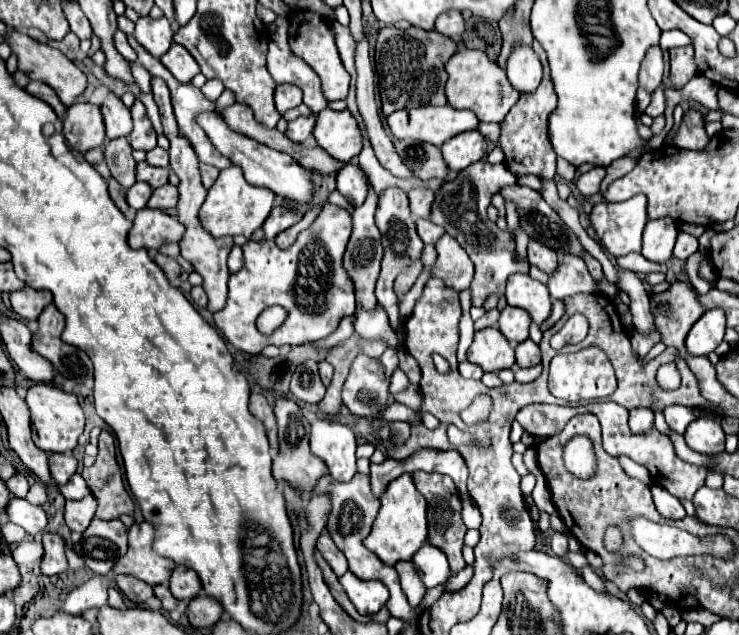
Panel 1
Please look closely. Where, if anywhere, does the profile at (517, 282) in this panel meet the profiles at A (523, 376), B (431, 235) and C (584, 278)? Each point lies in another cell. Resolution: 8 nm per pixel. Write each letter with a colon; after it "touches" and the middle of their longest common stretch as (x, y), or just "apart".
A: apart
B: apart
C: touches (549, 292)

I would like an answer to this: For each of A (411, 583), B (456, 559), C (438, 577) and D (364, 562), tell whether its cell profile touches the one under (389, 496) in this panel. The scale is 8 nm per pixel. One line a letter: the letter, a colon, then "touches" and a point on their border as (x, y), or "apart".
A: touches (400, 561)
B: touches (426, 504)
C: touches (417, 550)
D: touches (369, 533)

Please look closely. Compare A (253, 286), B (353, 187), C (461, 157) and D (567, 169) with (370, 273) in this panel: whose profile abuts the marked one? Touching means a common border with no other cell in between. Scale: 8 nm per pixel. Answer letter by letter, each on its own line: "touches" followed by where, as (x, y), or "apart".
A: touches (342, 259)
B: touches (365, 198)
C: apart
D: apart

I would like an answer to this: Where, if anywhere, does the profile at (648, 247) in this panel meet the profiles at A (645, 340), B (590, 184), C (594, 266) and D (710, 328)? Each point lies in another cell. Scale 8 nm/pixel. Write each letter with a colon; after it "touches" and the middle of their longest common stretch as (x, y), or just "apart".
A: apart
B: apart
C: apart
D: apart

